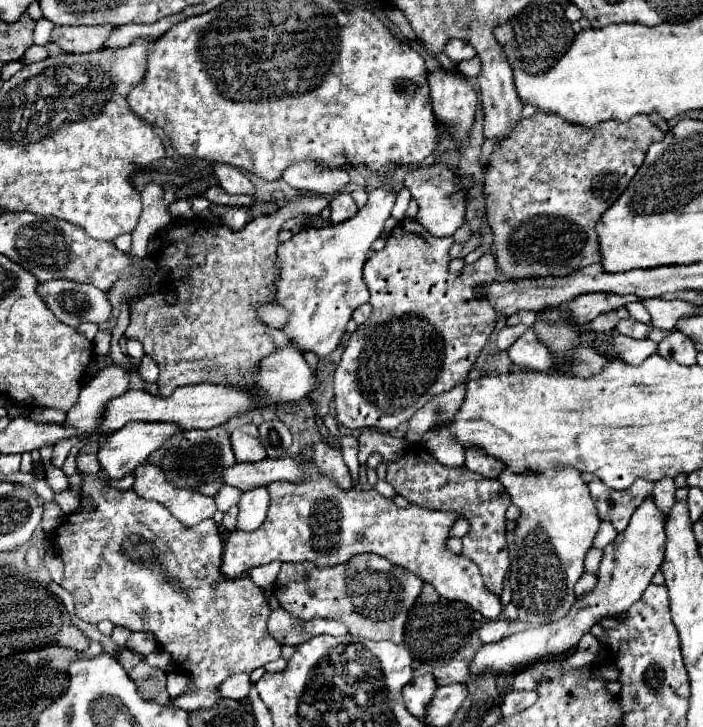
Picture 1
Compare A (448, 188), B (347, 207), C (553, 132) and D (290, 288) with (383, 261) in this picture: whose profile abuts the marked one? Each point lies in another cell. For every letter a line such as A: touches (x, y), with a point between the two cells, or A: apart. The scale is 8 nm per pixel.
A: touches (429, 230)
B: apart
C: touches (496, 261)
D: touches (363, 278)

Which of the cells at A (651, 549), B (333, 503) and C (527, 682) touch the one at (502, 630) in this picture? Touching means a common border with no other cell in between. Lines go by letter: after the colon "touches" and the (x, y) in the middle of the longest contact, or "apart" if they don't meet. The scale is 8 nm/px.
A: touches (496, 641)
B: touches (493, 619)
C: apart

